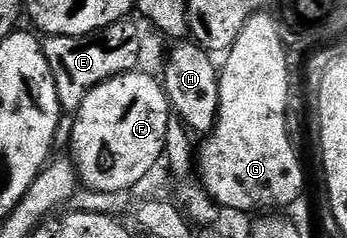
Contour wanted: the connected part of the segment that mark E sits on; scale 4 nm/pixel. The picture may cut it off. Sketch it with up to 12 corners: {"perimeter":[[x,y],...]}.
{"perimeter":[[123,20],[42,51],[63,111],[139,69],[142,34]]}

